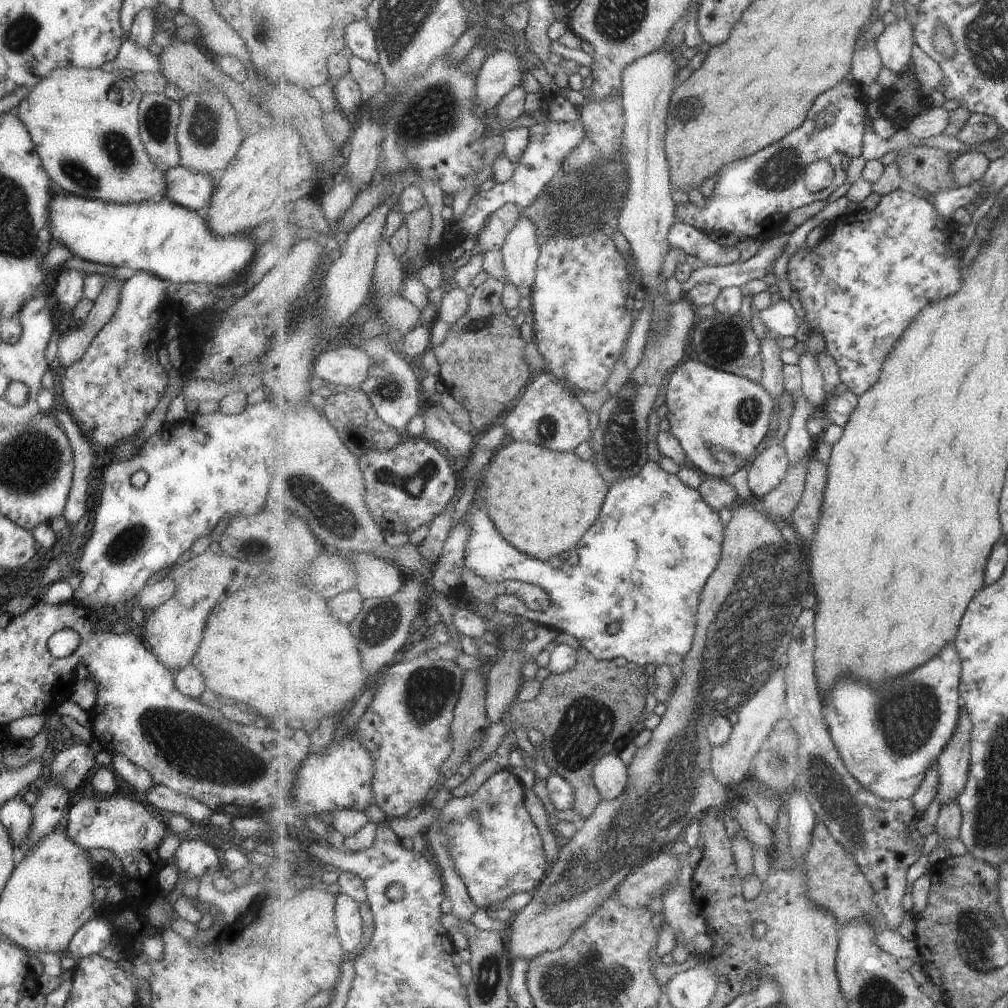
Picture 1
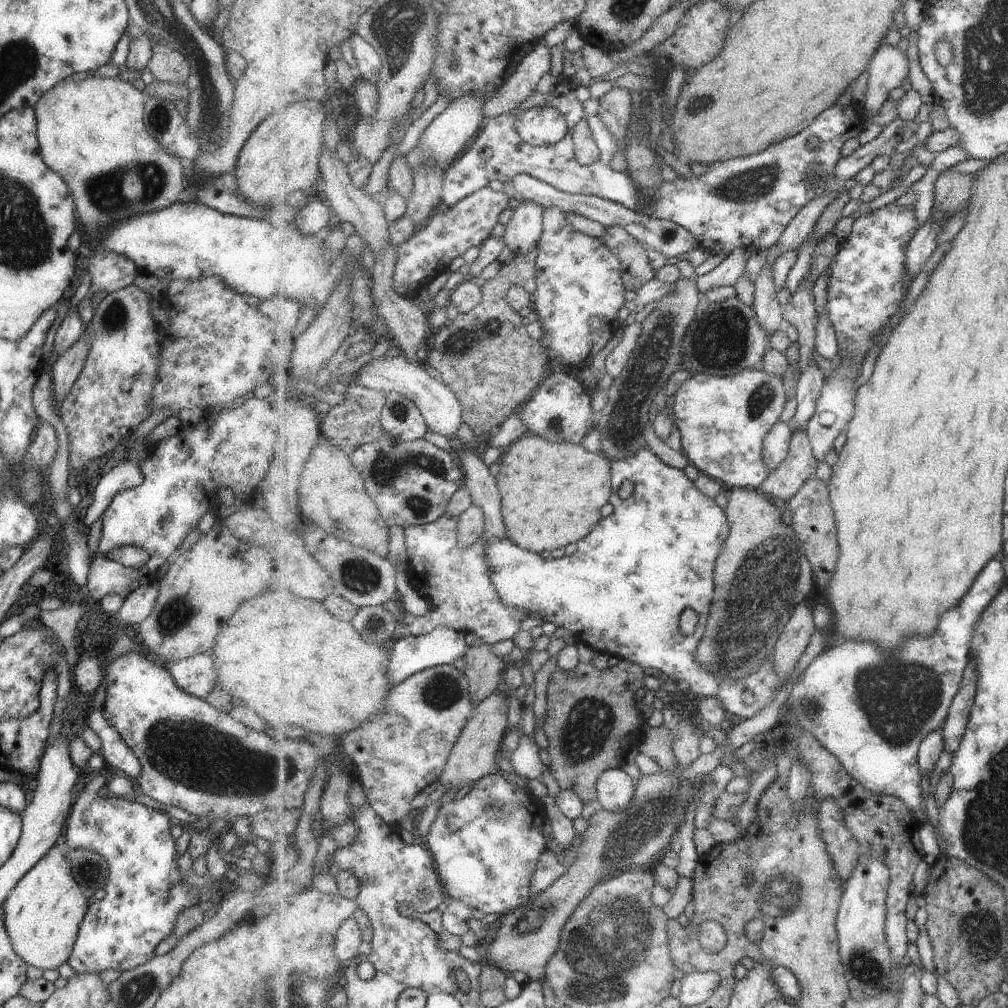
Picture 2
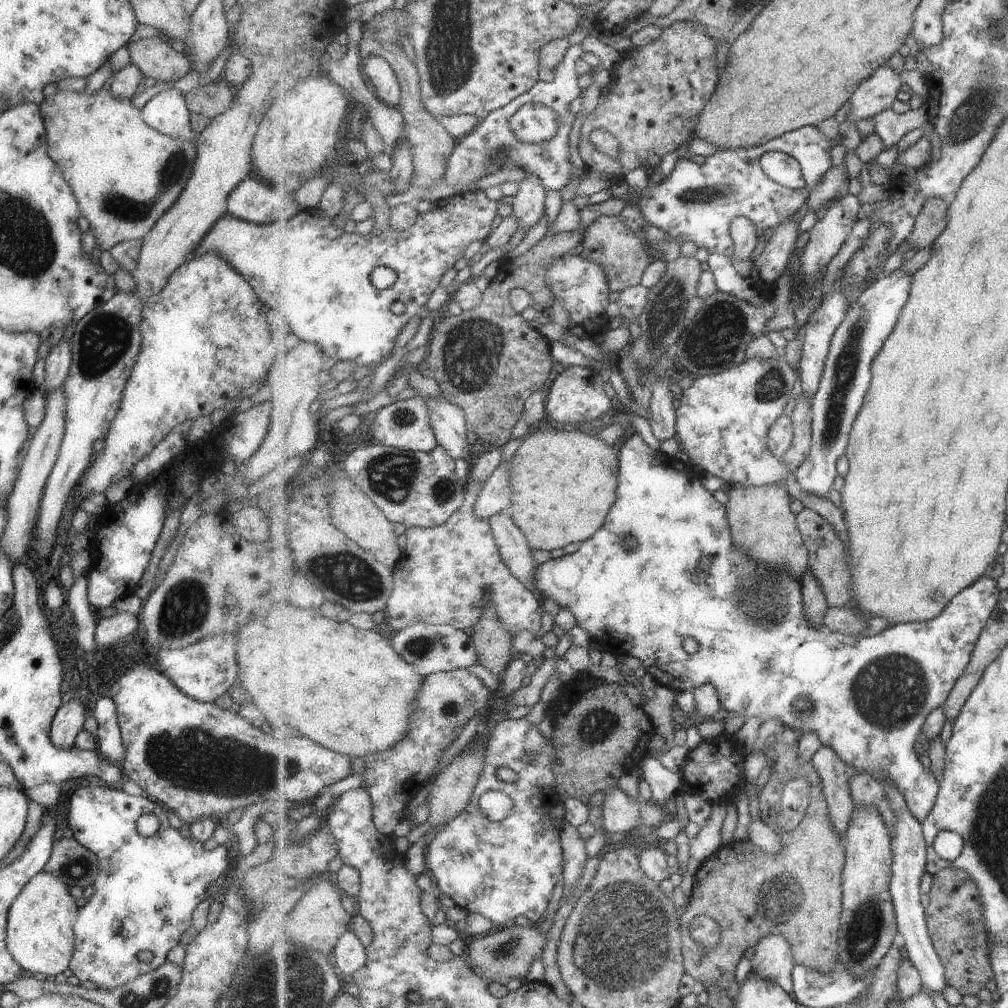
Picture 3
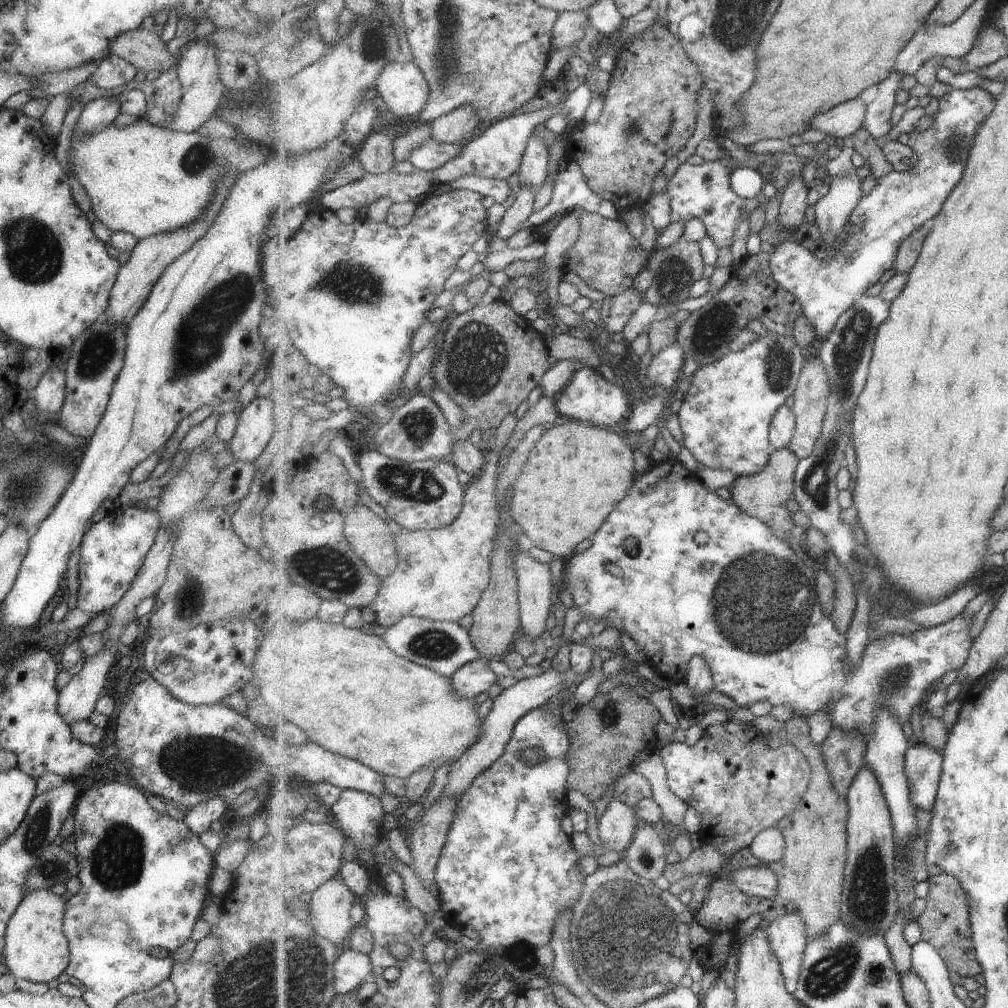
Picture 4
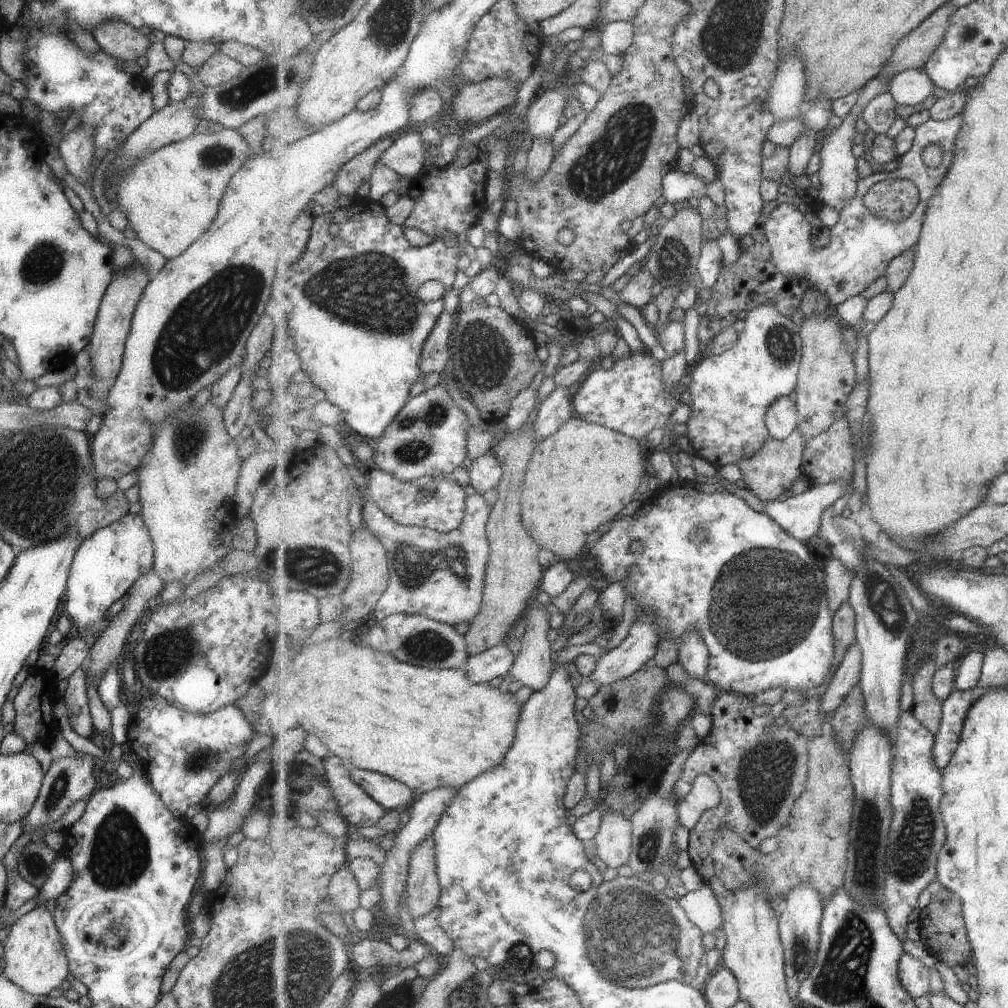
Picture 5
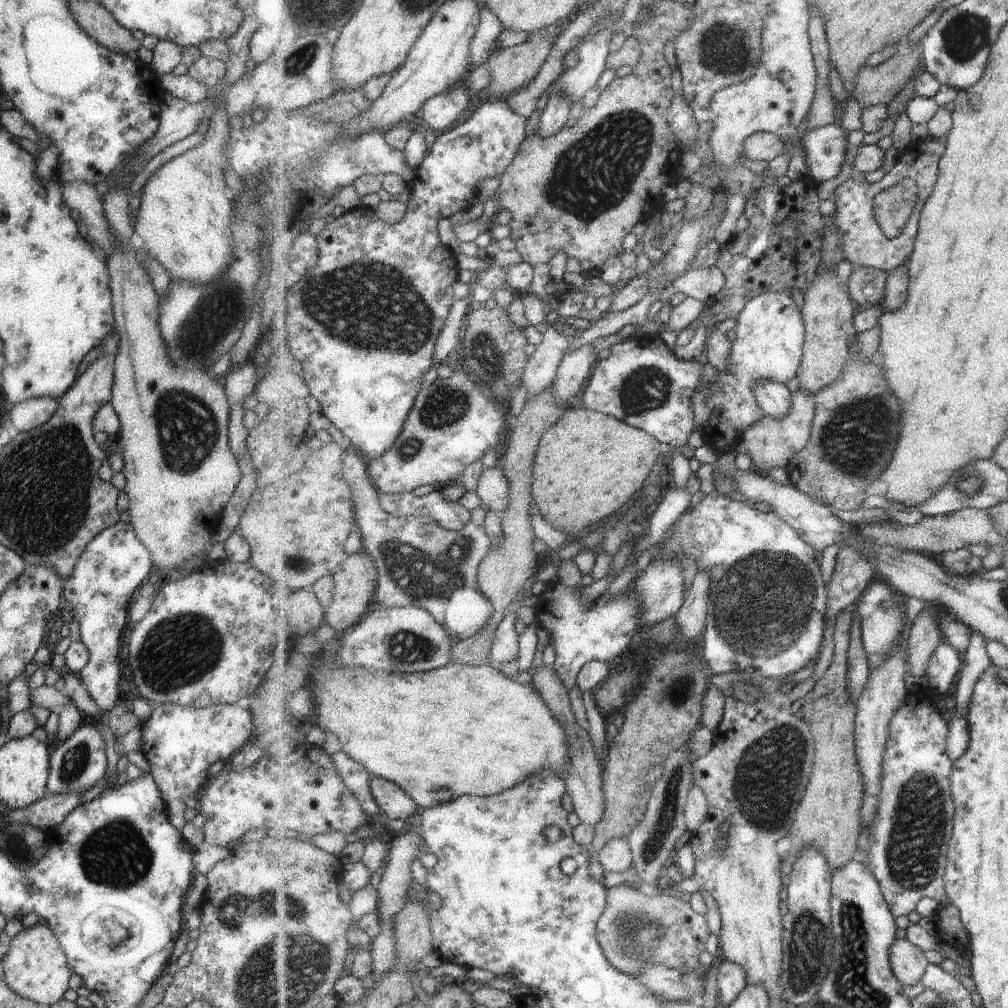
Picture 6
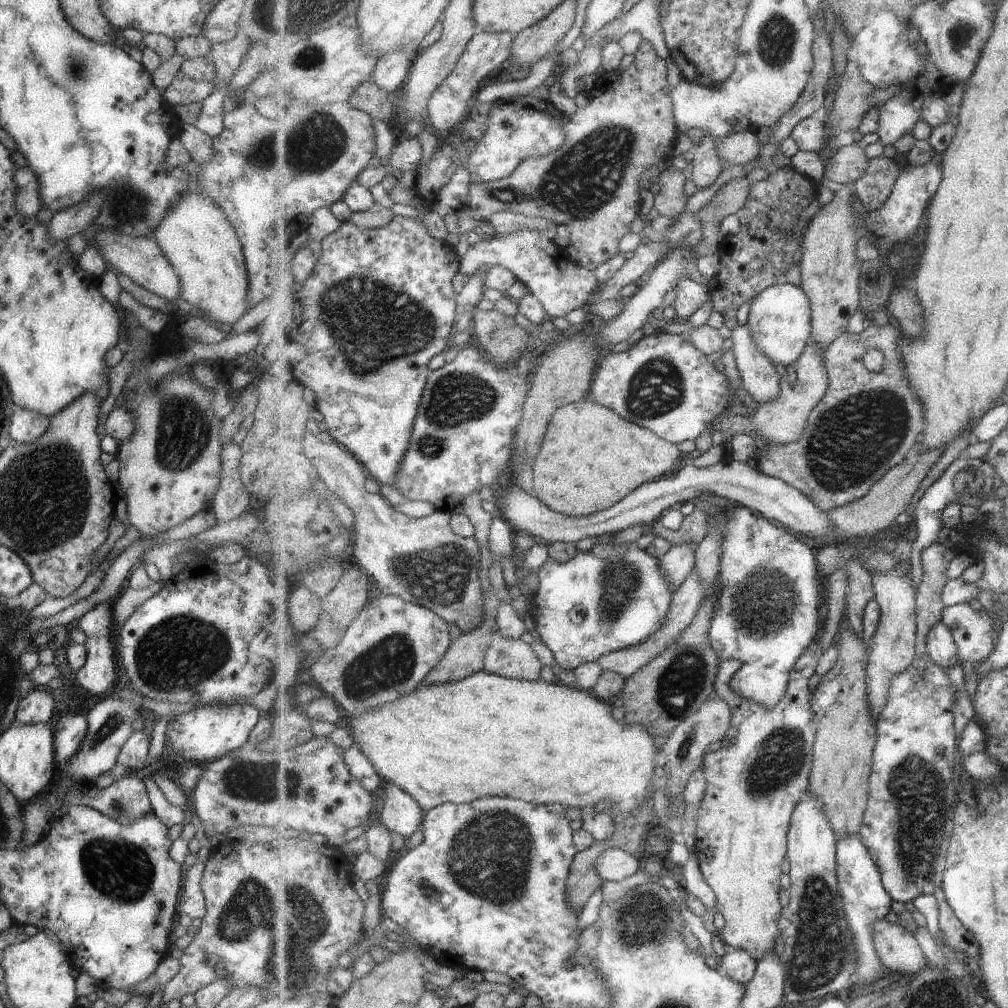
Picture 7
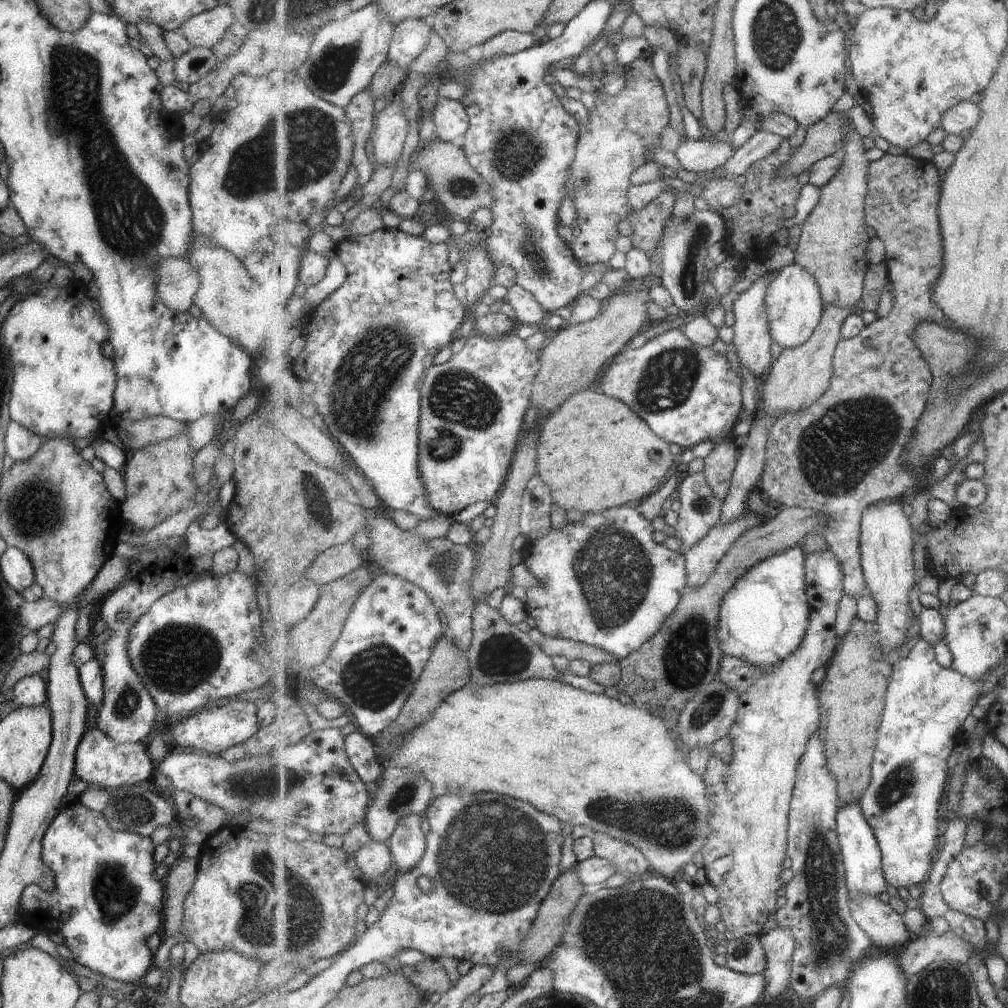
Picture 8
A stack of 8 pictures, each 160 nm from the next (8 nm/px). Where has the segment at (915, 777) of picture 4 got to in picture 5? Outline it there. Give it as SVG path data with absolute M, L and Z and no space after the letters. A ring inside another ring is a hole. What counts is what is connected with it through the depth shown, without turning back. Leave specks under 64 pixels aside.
M979 686L975 690L967 690L967 692L955 690L947 700L943 701L941 728L935 736L935 746L933 746L933 764L937 765L939 769L943 770L951 763L954 753L959 747L968 710L984 694L999 688L1001 687L992 689Z

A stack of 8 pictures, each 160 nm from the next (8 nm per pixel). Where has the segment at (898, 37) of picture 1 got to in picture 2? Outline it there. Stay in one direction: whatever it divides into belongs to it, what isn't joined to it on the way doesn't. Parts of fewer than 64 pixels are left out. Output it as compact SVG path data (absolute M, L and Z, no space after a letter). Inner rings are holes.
M883 43L868 68L865 111L871 116L883 109L889 92L901 88L910 79L911 66L897 46Z

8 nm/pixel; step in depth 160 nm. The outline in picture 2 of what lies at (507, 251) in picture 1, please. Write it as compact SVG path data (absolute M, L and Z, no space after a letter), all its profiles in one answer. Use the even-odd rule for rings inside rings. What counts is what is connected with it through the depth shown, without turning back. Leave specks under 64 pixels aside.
M520 200L514 204L515 214L503 238L515 255L527 254L538 247L544 230L545 208L537 202Z

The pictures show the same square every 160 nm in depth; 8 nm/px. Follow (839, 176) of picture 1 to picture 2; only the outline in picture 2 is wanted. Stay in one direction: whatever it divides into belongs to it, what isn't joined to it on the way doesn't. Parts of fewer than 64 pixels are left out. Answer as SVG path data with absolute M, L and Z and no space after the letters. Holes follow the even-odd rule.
M561 79L549 93L535 90L527 100L517 104L513 112L486 117L474 141L446 170L442 201L448 207L455 206L463 198L488 187L493 180L503 183L511 181L519 174L529 174L555 186L561 192L599 196L623 204L633 212L657 220L675 222L695 236L701 249L712 254L721 251L729 254L735 248L750 251L766 249L769 252L775 244L779 244L779 238L790 227L791 220L811 200L829 194L837 186L833 180L835 168L839 160L842 160L841 148L847 140L857 136L847 120L845 106L838 102L801 133L772 145L760 154L715 162L701 176L691 173L690 179L678 175L672 182L661 182L655 192L645 196L643 188L627 172L611 168L611 160L621 150L621 144L617 134L609 132L605 126L601 132L601 162L595 162L591 166L581 165L575 158L571 131L562 142L545 147L534 147L517 134L515 120L519 118L519 114L535 106L557 108L568 118L570 128L580 124L581 120L586 120L588 116L583 110L583 104L577 100L578 88L579 85L573 79ZM809 141L814 142L815 146L809 148ZM813 166L819 166L823 176L821 184L817 186L807 184L809 170Z

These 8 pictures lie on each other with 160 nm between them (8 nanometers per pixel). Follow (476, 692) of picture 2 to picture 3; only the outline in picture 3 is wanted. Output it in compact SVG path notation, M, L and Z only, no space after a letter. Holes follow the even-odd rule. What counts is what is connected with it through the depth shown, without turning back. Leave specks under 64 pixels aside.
M490 603L483 610L483 617L473 628L471 637L478 650L480 665L499 679L515 656L515 651L511 648L513 635L506 629L499 622L499 616Z

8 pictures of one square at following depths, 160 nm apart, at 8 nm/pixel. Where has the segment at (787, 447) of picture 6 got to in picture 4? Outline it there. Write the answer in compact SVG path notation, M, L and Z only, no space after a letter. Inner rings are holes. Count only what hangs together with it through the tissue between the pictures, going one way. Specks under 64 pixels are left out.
M790 447L777 449L770 457L770 464L767 464L767 468L763 468L763 472L752 476L739 476L731 489L731 499L739 508L743 508L743 512L758 517L763 524L773 528L779 537L787 540L786 542L789 542L789 538L793 536L803 537L799 526L791 518L792 513L787 508L789 498L791 494L794 494L795 472L797 472L799 462L797 454Z

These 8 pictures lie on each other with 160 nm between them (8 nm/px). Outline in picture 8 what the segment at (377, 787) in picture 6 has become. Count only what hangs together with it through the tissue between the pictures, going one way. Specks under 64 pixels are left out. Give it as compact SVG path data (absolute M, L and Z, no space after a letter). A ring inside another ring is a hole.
M411 813L401 818L388 840L399 875L413 871L425 856L427 839L421 830L421 820L424 817L419 813Z

